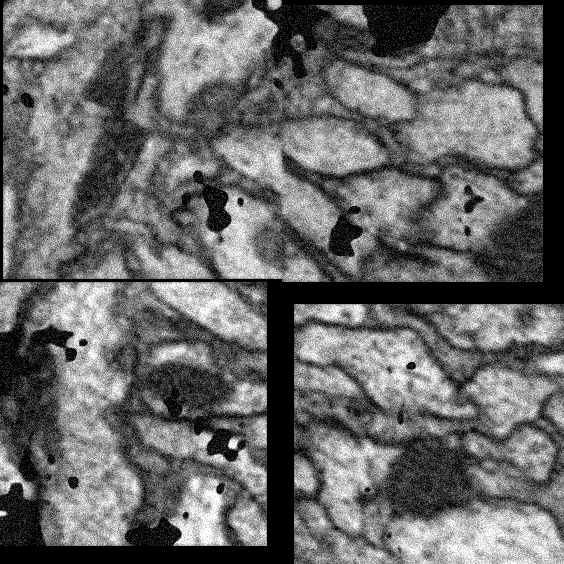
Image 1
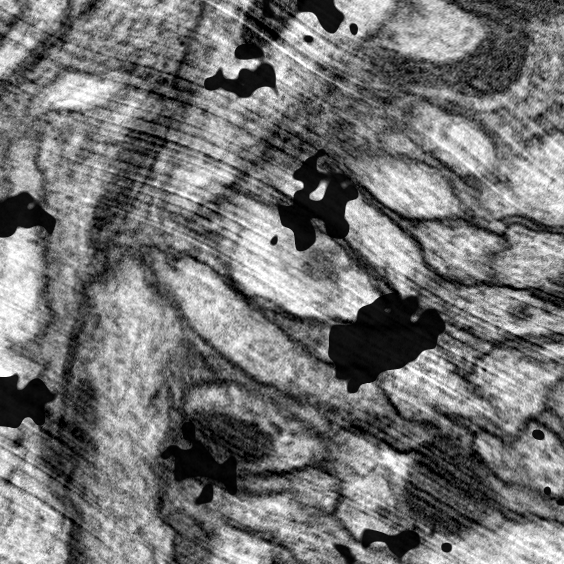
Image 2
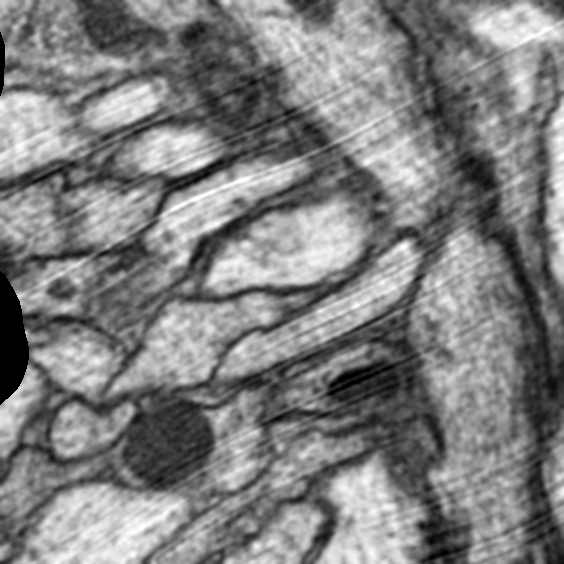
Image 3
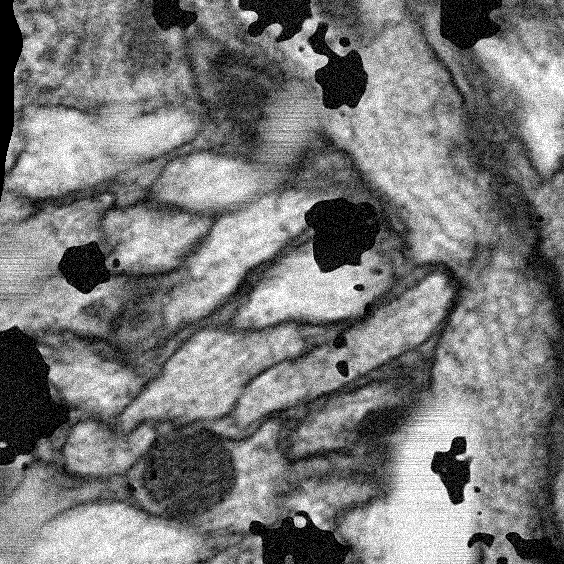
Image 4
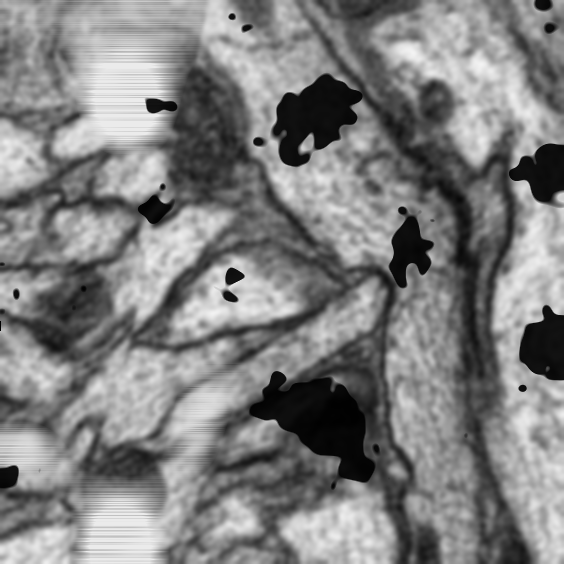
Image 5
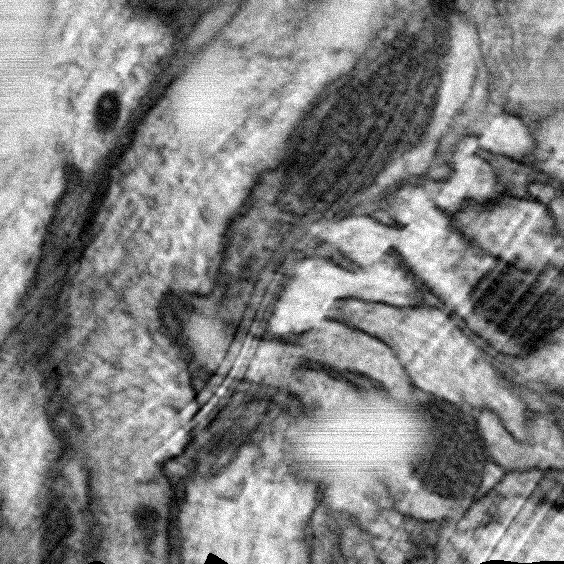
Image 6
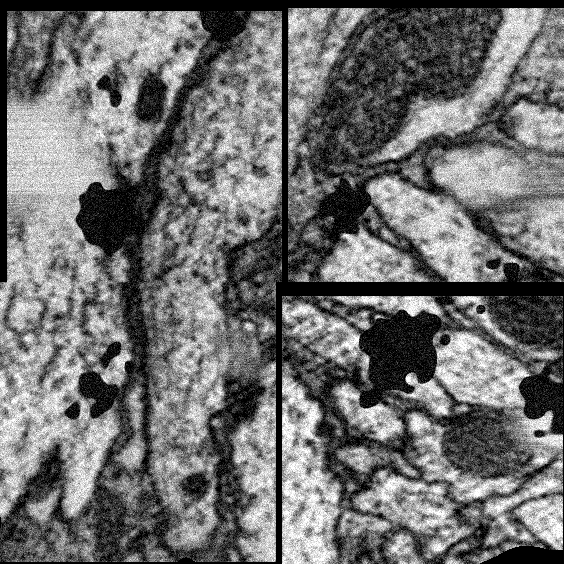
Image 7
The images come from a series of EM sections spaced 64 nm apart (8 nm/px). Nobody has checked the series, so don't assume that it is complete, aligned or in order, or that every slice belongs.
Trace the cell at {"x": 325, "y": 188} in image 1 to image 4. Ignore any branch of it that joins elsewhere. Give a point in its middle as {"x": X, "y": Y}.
{"x": 139, "y": 241}

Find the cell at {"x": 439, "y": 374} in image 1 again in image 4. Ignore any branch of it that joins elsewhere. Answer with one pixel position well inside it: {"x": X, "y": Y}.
{"x": 204, "y": 379}

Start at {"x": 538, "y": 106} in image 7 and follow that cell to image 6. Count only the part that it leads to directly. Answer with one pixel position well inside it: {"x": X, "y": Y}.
{"x": 506, "y": 135}

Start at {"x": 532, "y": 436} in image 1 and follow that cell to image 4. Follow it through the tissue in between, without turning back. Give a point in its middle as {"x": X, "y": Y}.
{"x": 91, "y": 449}

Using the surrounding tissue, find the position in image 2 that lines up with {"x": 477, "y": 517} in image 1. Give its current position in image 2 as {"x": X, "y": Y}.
{"x": 498, "y": 532}

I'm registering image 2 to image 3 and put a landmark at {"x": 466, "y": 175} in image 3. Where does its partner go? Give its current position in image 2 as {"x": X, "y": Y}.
{"x": 121, "y": 211}

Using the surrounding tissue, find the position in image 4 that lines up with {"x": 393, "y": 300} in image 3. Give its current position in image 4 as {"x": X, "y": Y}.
{"x": 420, "y": 335}

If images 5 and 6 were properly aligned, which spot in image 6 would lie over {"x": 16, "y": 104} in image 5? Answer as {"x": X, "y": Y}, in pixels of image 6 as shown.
{"x": 546, "y": 92}

